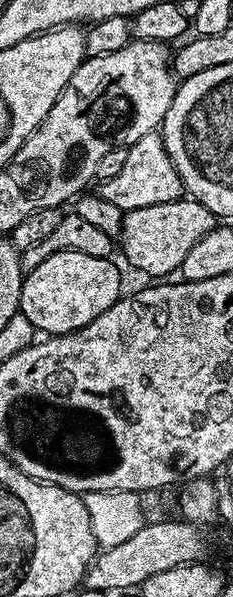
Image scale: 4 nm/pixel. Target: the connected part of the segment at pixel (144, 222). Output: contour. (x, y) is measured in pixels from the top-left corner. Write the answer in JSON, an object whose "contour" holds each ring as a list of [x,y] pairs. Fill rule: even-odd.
{"contour":[[[182,198],[171,202],[159,202],[159,206],[143,206],[139,210],[131,210],[122,215],[119,248],[120,251],[121,248],[125,251],[130,266],[153,276],[149,278],[169,278],[172,277],[169,276],[172,272],[174,275],[180,269],[183,258],[187,258],[191,246],[195,246],[195,242],[199,242],[199,238],[203,238],[214,226],[215,217],[213,212],[207,210],[207,206],[203,206],[195,199]]]}

